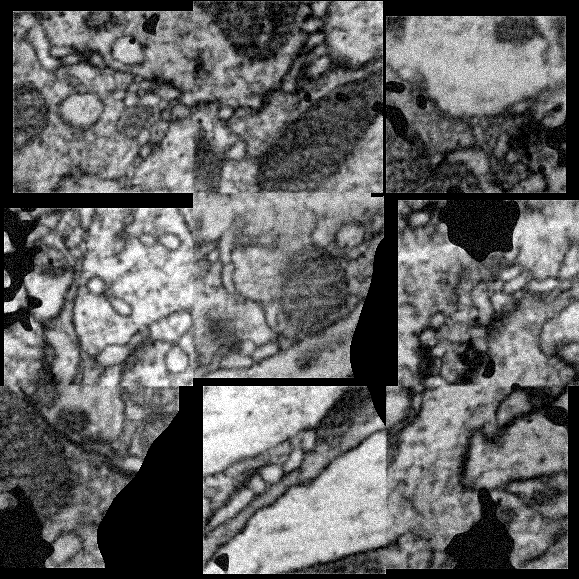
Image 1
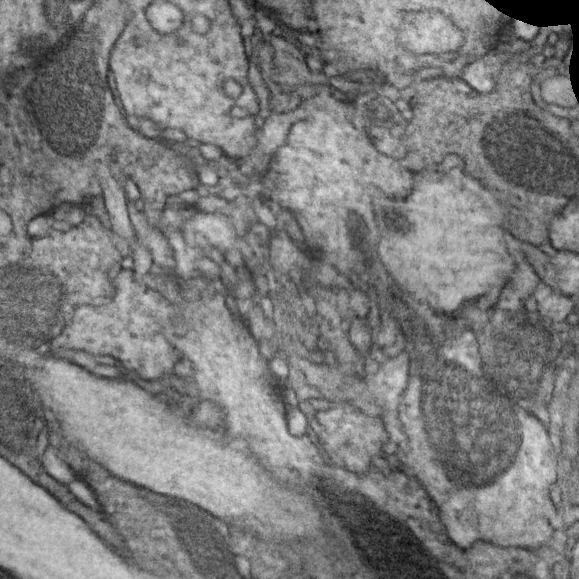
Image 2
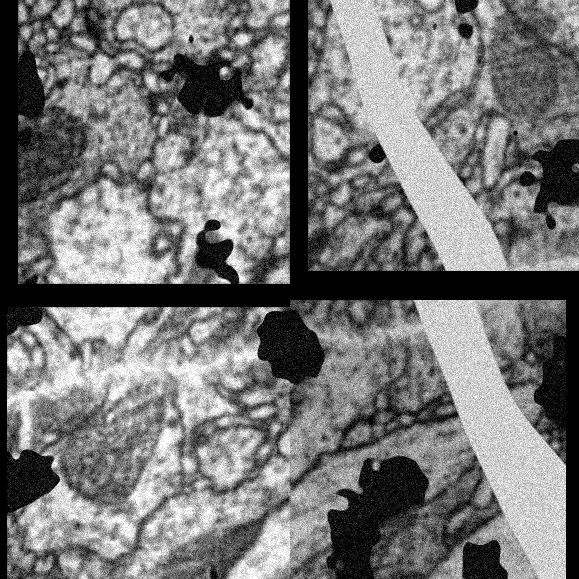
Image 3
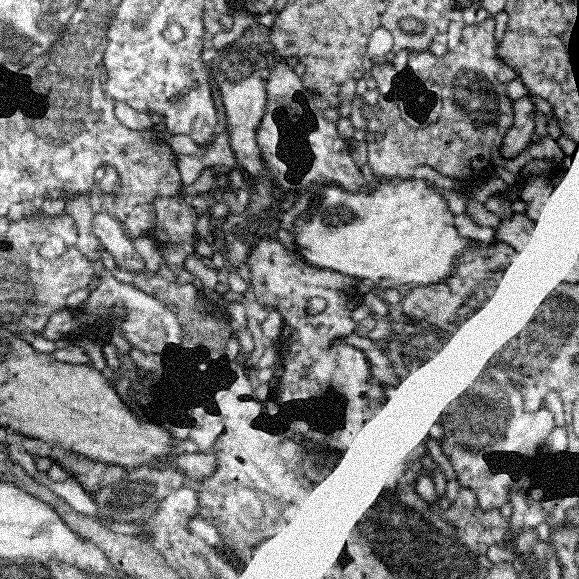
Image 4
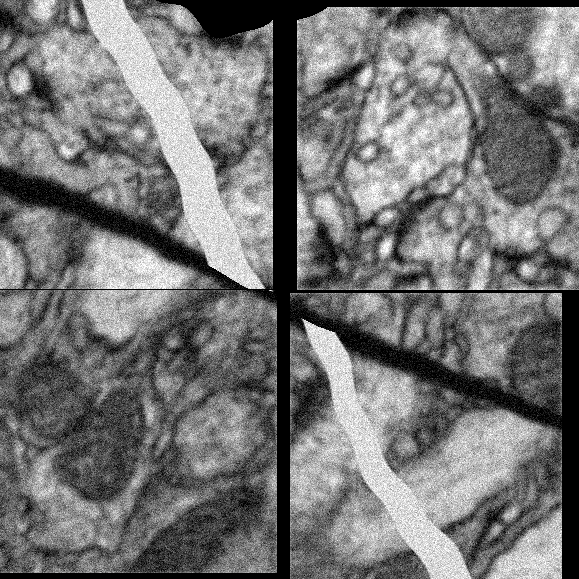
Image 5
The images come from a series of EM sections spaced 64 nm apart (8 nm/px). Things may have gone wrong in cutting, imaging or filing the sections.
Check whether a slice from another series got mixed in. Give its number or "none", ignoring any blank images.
none

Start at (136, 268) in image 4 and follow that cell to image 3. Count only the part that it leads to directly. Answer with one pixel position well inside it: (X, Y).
(498, 135)

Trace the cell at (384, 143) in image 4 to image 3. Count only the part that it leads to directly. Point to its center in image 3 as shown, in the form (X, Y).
(31, 162)

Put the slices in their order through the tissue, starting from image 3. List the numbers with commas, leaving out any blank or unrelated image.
3, 2, 5, 1, 4

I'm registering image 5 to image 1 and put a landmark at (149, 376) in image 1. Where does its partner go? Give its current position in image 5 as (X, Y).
(426, 235)

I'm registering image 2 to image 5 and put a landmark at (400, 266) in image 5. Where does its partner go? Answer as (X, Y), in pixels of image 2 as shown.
(195, 194)

